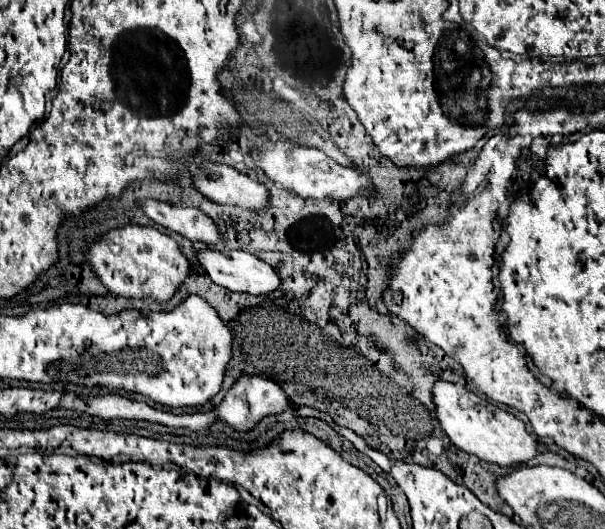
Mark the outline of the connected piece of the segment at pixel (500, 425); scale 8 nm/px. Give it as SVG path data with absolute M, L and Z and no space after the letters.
M445 380L435 382L431 396L441 430L455 448L499 466L523 464L535 458L539 446L537 438L525 430L525 424L519 418L497 408L487 398L481 398L479 394L467 390L461 384L453 384Z

